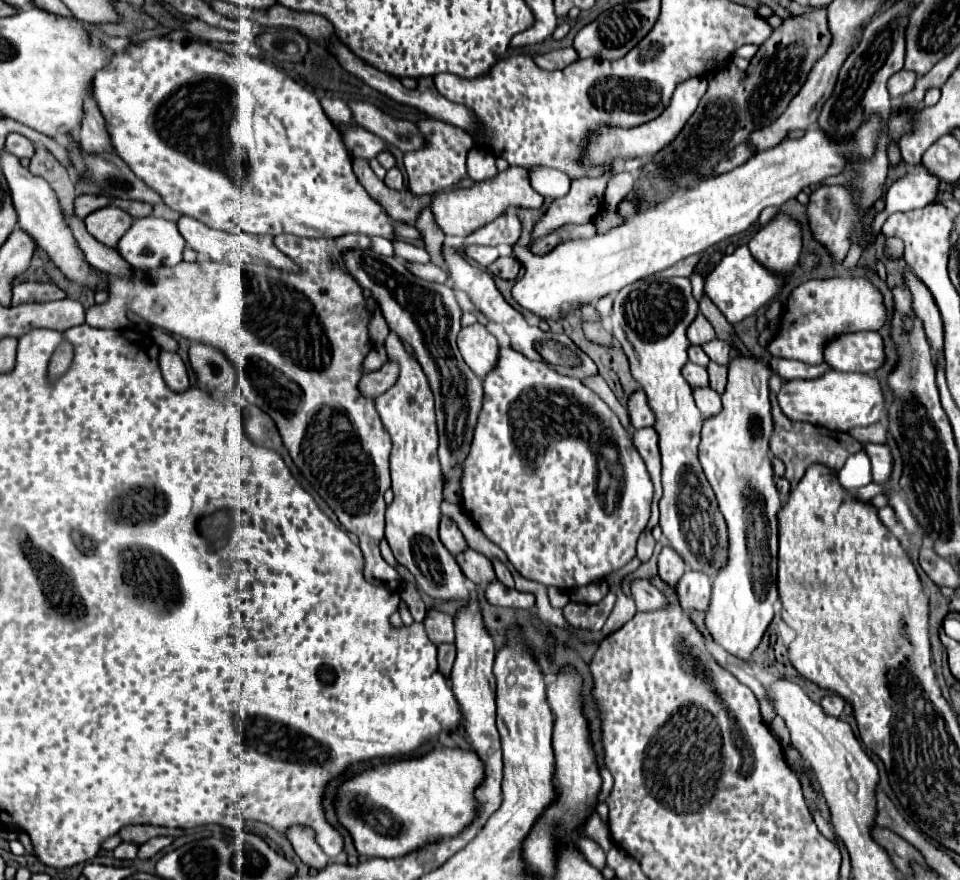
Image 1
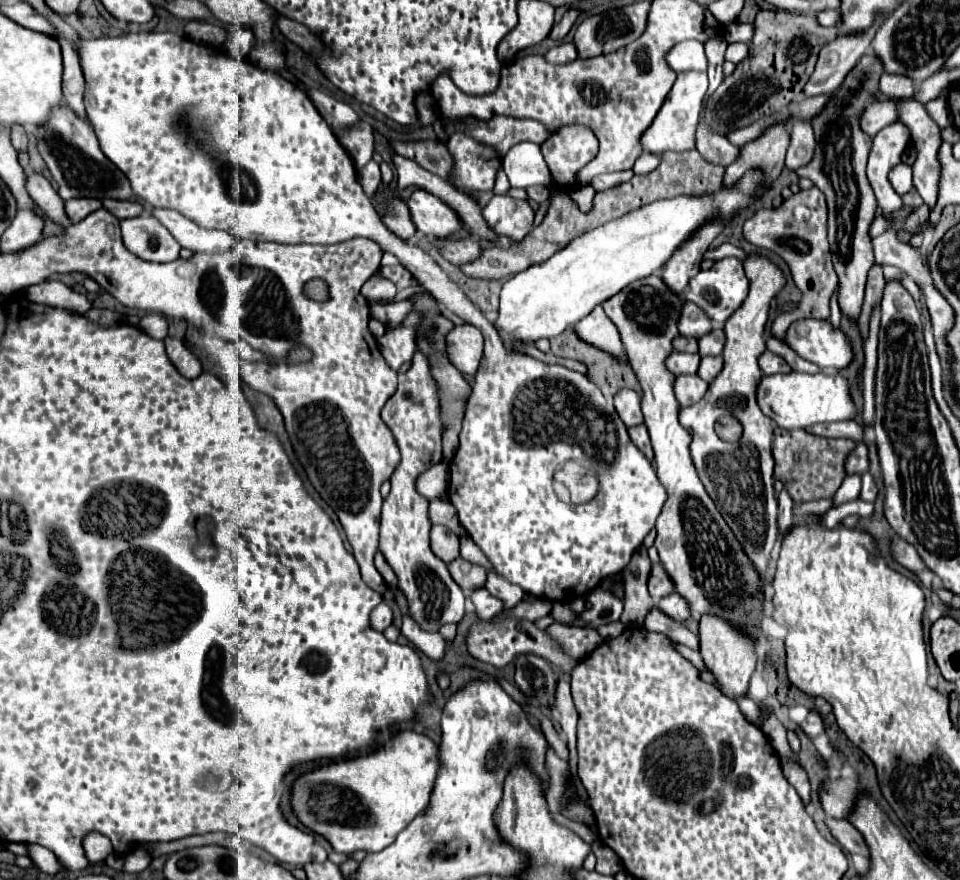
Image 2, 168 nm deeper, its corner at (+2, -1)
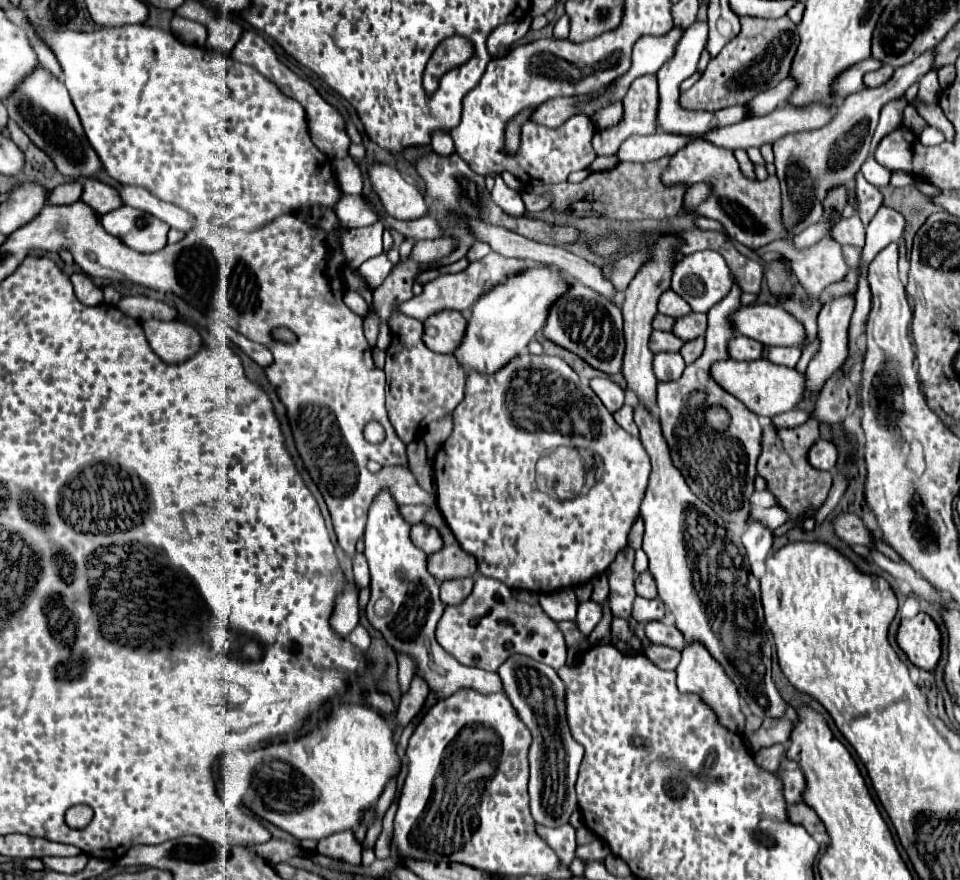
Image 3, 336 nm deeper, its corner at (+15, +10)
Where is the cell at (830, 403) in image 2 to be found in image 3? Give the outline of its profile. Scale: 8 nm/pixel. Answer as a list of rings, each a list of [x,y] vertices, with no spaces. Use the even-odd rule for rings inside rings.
[[[719,360],[711,368],[713,380],[729,390],[737,400],[741,400],[751,412],[757,416],[777,416],[781,412],[793,410],[795,404],[801,402],[805,392],[805,376],[799,374],[795,368],[785,368],[771,364],[769,360],[751,360],[751,362],[739,362],[739,360]]]

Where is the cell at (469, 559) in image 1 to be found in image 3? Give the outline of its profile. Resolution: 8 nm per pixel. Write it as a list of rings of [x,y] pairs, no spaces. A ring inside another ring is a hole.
[[[449,544],[427,558],[427,568],[437,582],[443,582],[473,576],[477,572],[477,562],[459,544]]]

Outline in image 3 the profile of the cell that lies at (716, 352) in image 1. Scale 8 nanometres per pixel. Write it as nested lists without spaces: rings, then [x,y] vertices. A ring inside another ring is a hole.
[[[691,312],[689,316],[681,316],[673,324],[673,334],[679,336],[683,342],[693,340],[697,336],[703,336],[707,330],[707,316]]]

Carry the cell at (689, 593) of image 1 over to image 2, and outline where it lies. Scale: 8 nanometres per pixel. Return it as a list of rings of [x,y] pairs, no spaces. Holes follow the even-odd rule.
[[[674,591],[674,595],[670,595],[670,597],[662,597],[662,599],[658,601],[658,607],[662,607],[662,611],[666,611],[666,615],[670,615],[672,619],[676,619],[676,621],[680,621],[680,623],[690,617],[690,607],[688,607],[688,603],[682,599],[682,595],[676,595],[676,591]]]

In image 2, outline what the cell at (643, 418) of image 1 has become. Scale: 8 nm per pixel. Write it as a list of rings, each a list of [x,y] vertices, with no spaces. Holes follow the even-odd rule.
[[[620,389],[614,397],[614,405],[616,405],[616,411],[626,427],[634,427],[634,425],[644,423],[642,411],[640,411],[640,395],[636,391]]]

